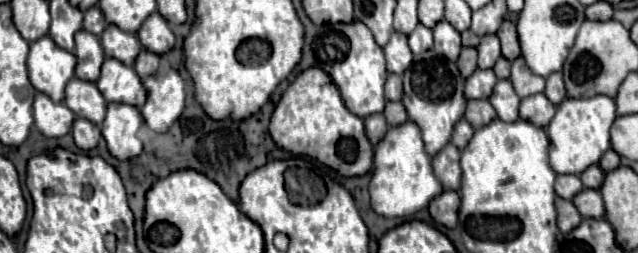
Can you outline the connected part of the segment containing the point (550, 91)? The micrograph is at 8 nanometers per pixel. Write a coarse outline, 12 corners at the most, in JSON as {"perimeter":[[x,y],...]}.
{"perimeter":[[562,73],[546,79],[544,95],[554,105],[566,99]]}

